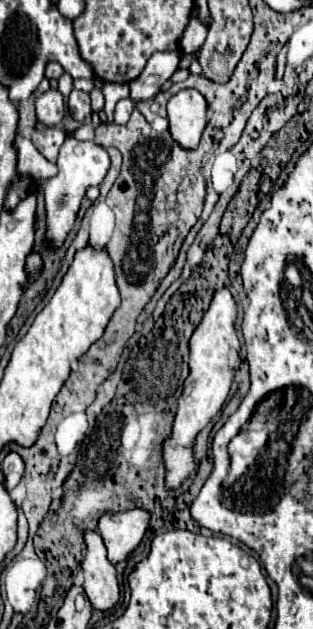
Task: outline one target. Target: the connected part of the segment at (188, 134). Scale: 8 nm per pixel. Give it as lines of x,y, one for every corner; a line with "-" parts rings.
181,90
167,104
169,132
183,150
195,150
207,124
207,102
197,90

